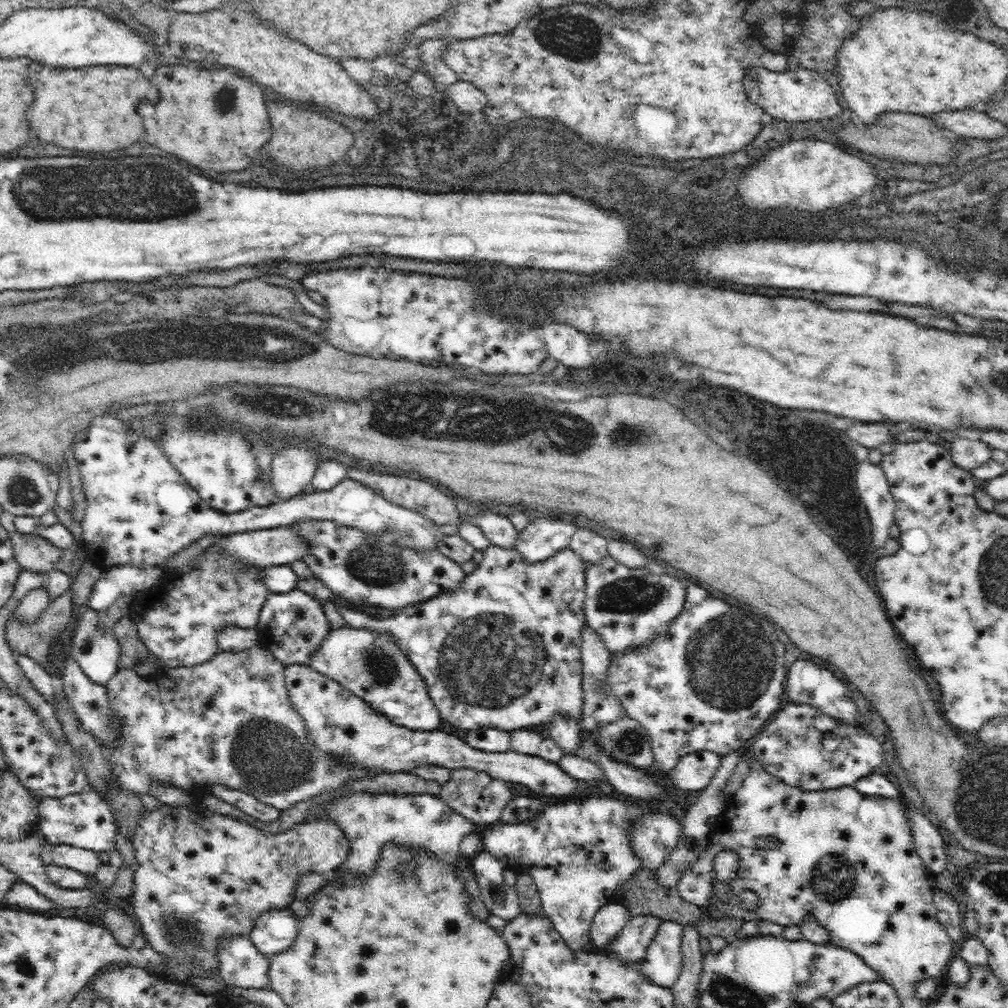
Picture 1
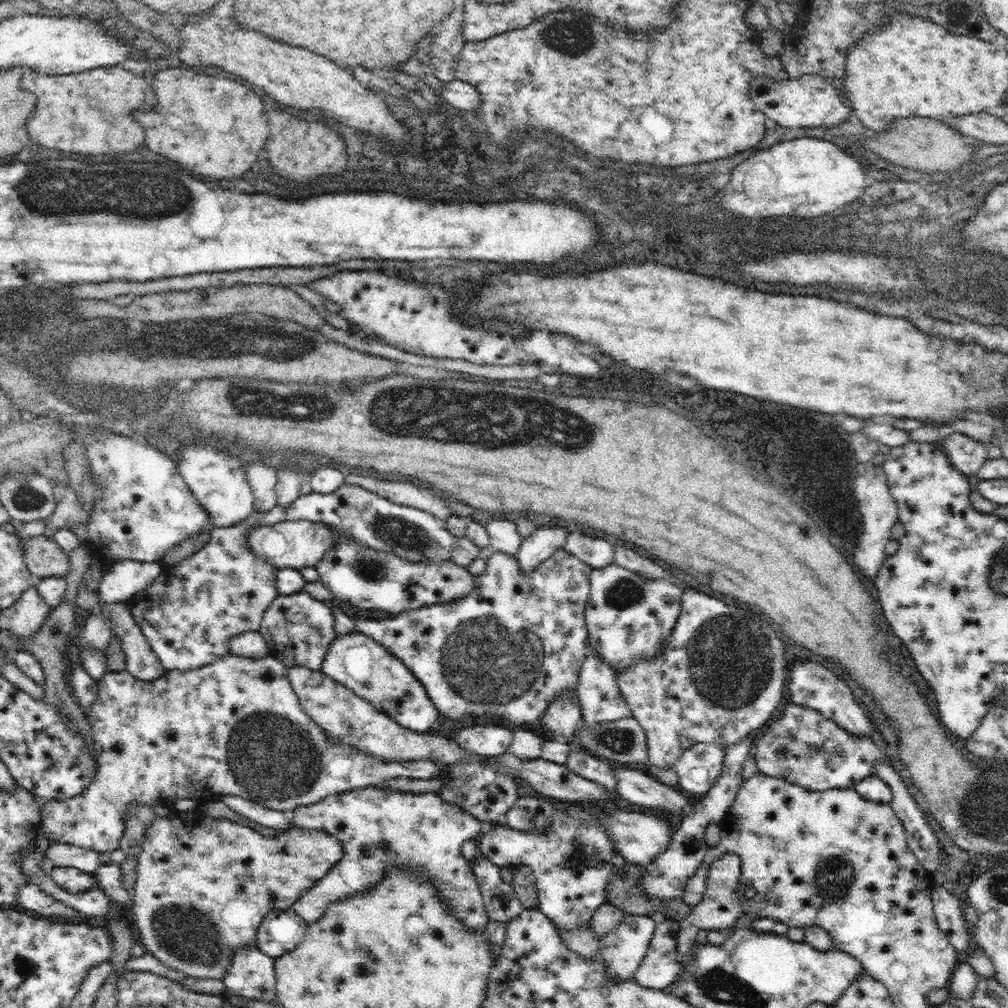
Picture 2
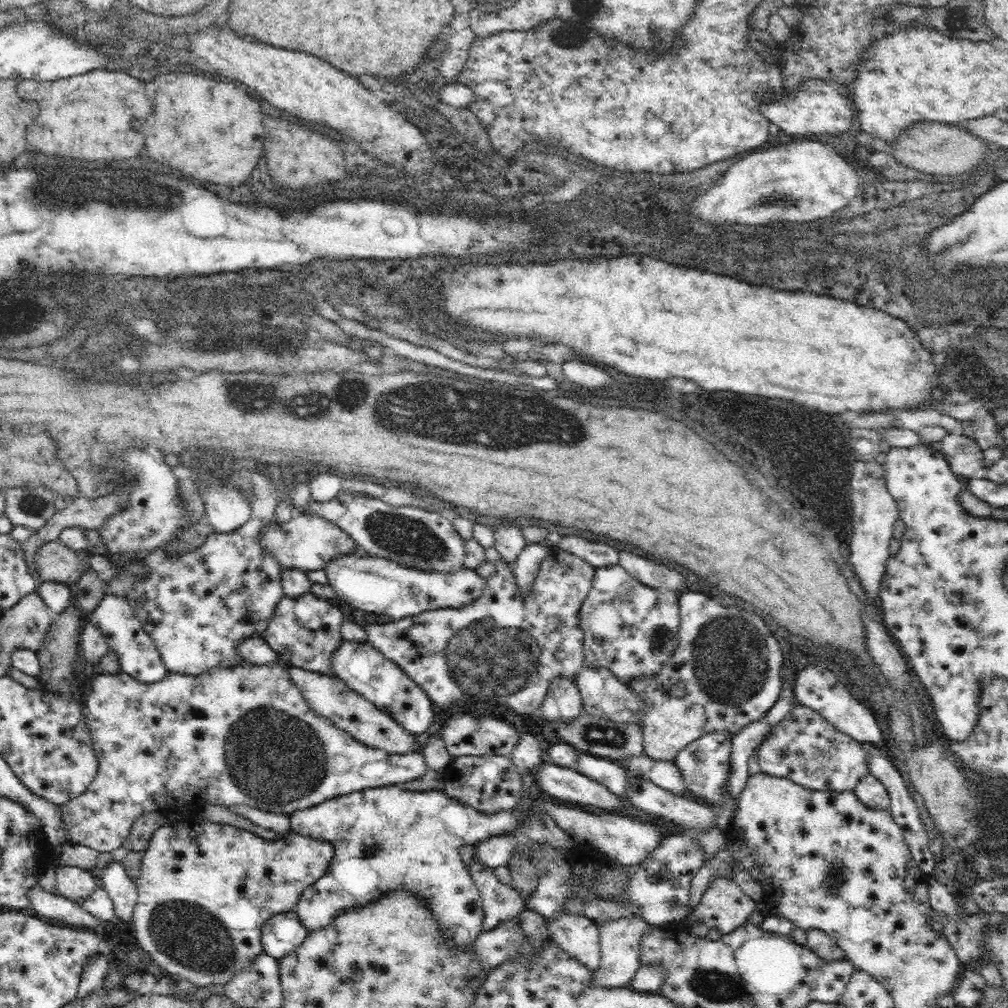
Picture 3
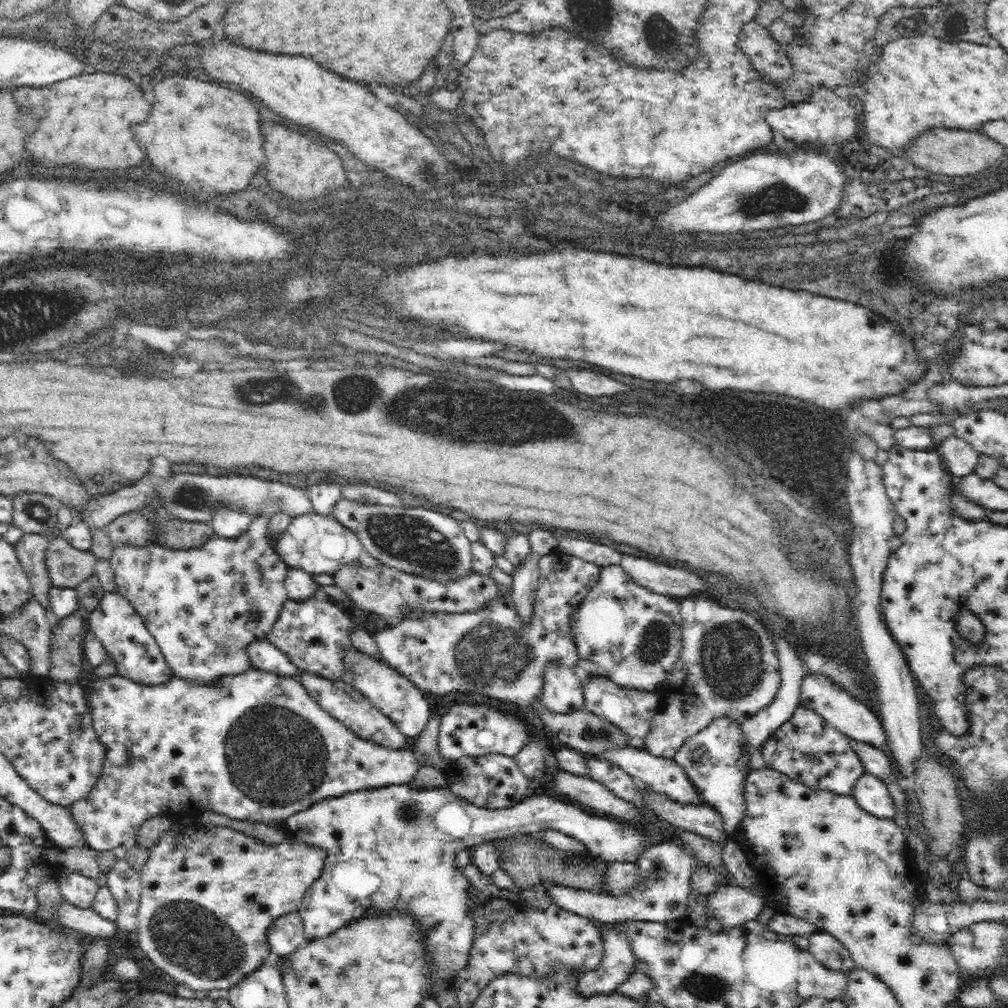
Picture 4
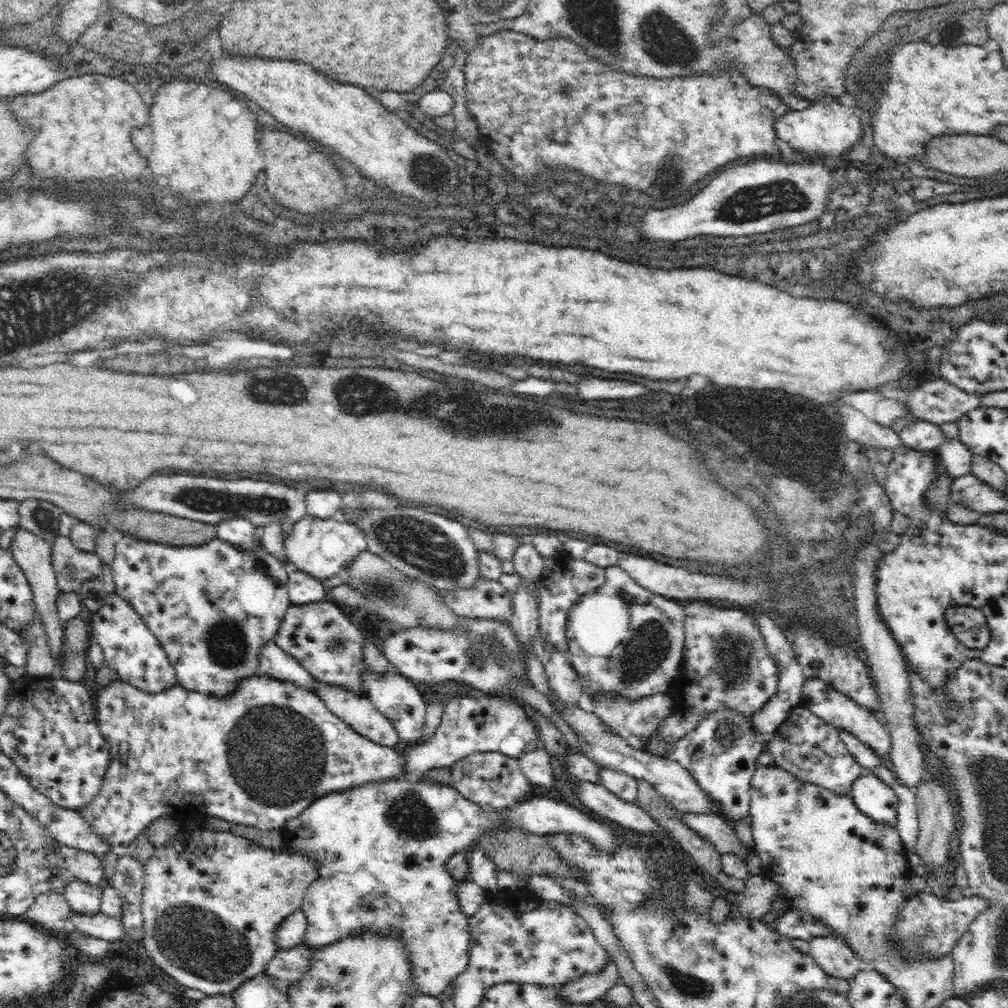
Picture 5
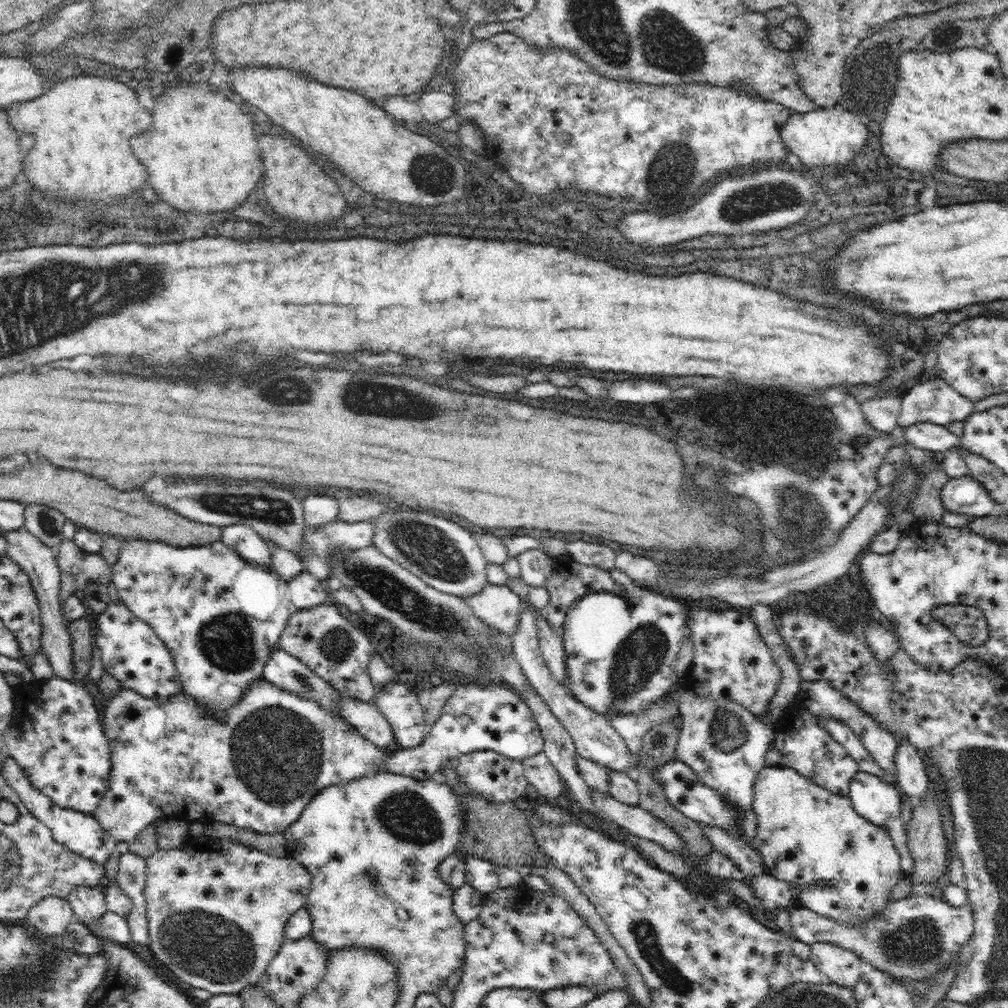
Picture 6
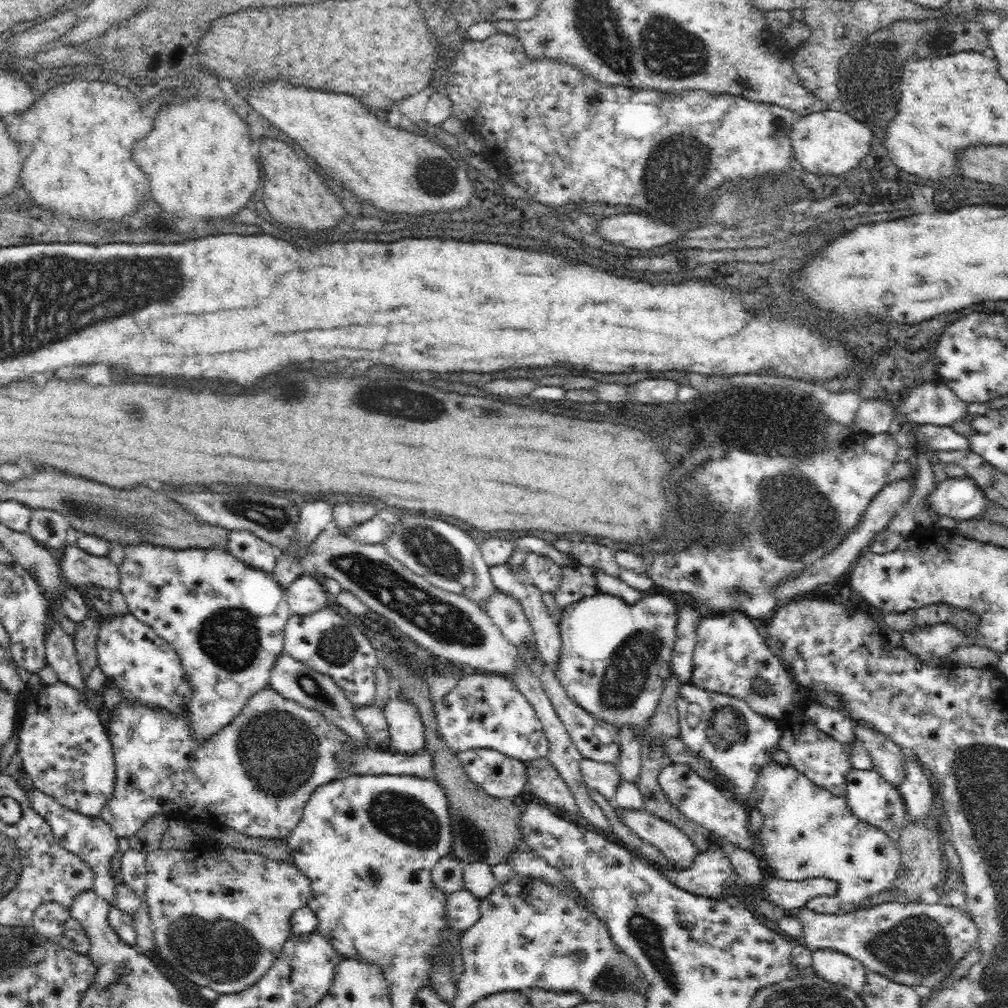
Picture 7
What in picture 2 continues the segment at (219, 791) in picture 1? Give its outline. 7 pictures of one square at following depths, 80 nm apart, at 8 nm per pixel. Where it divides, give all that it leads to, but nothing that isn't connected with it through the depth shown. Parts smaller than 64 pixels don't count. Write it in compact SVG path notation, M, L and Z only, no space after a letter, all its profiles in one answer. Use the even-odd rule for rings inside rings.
M224 795L221 800L233 812L240 814L266 828L290 830L292 826L284 811L270 810L252 800L244 799L242 796Z

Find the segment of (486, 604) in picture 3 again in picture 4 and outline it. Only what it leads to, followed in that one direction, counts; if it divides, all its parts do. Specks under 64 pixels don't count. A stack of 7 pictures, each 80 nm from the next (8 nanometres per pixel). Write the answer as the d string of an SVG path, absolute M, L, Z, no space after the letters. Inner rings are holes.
M556 551L553 554L544 555L539 557L539 585L535 594L533 613L531 614L528 626L520 621L518 613L516 613L516 607L514 607L514 601L512 601L512 593L510 589L501 587L499 588L500 598L494 601L491 605L486 605L480 610L472 612L461 613L432 613L430 615L424 615L422 618L408 617L407 619L400 620L392 623L390 628L380 630L378 633L374 633L373 639L378 645L381 658L386 661L392 668L396 669L400 674L410 679L423 693L431 700L438 700L442 696L448 696L448 694L454 694L454 692L476 692L483 694L484 696L490 696L492 698L499 696L502 702L513 702L516 706L533 706L534 700L540 697L543 693L544 682L544 668L548 662L559 662L566 668L574 668L576 662L578 662L578 653L576 652L576 641L574 641L574 633L571 626L571 619L574 615L574 610L582 602L582 599L588 594L590 589L598 584L600 578L601 567L593 562L586 562L577 556L568 554L564 551Z

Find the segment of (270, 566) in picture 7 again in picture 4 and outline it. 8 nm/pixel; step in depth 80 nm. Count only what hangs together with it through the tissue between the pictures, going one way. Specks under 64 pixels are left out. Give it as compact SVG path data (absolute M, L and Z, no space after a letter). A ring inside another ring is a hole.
M220 505L212 515L210 523L216 535L224 538L238 538L246 532L252 515L230 505Z

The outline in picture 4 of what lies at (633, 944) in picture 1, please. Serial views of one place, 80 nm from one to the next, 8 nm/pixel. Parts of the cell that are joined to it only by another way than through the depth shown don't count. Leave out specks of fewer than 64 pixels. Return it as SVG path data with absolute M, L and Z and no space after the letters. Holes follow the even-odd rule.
M622 923L604 925L601 934L604 954L598 968L583 972L576 984L576 991L584 997L610 994L635 971L631 941Z

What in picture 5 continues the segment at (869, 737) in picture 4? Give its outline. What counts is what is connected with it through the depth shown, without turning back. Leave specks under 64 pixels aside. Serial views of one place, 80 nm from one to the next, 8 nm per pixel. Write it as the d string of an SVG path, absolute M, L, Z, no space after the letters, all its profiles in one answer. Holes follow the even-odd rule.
M806 678L801 692L801 706L811 710L816 716L824 719L828 724L835 726L840 731L852 733L858 737L868 748L874 751L880 759L885 761L886 754L891 747L891 734L888 725L874 714L874 712L860 706L854 699L835 689L831 684L824 682L821 678Z

